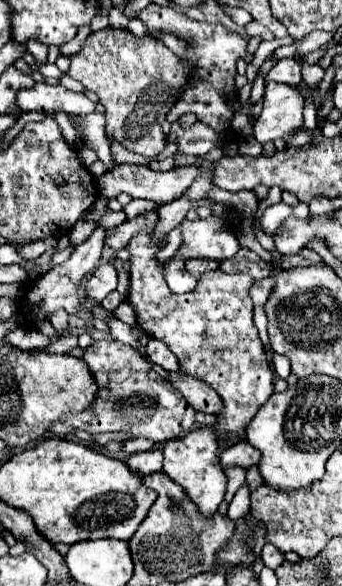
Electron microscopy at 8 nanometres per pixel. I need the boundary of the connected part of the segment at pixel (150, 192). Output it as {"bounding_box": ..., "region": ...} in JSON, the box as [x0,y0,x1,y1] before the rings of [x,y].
{"bounding_box":[95,165,197,205],"region":[[[115,165],[105,175],[95,177],[95,181],[99,193],[105,197],[117,197],[119,193],[129,193],[133,199],[149,199],[155,201],[157,205],[167,205],[179,199],[195,177],[197,177],[197,169],[189,169],[189,167],[181,167],[181,169],[173,167],[171,171],[151,171],[145,165]]]}

